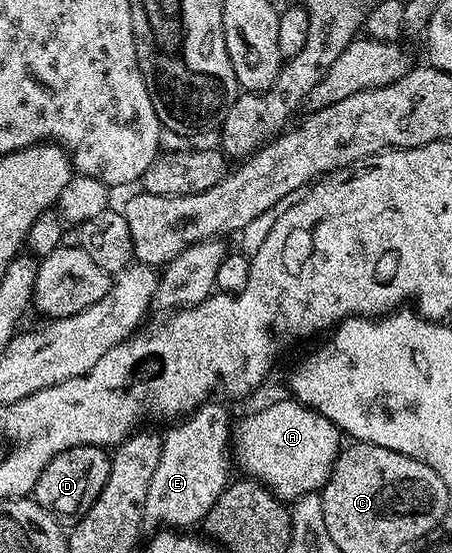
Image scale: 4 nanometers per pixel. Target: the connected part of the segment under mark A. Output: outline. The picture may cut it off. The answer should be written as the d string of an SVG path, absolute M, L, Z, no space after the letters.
M286 396L282 402L273 402L254 414L249 414L241 422L241 427L235 430L235 458L241 461L246 475L256 478L282 502L289 504L303 497L304 494L316 494L331 476L333 463L343 449L343 435L337 425L327 416L302 402Z

